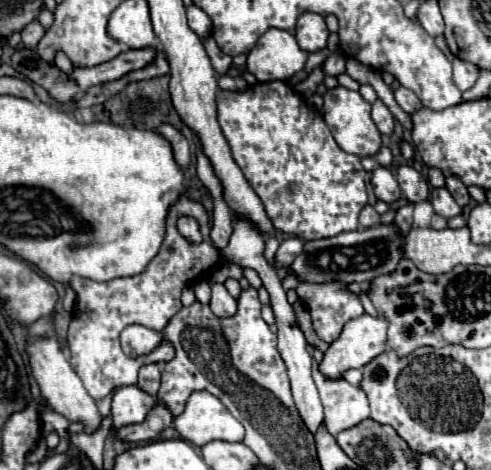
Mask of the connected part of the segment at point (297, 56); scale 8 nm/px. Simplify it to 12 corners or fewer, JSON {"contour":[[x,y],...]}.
{"contour":[[271,28],[247,56],[259,82],[289,80],[307,54],[293,34]]}

